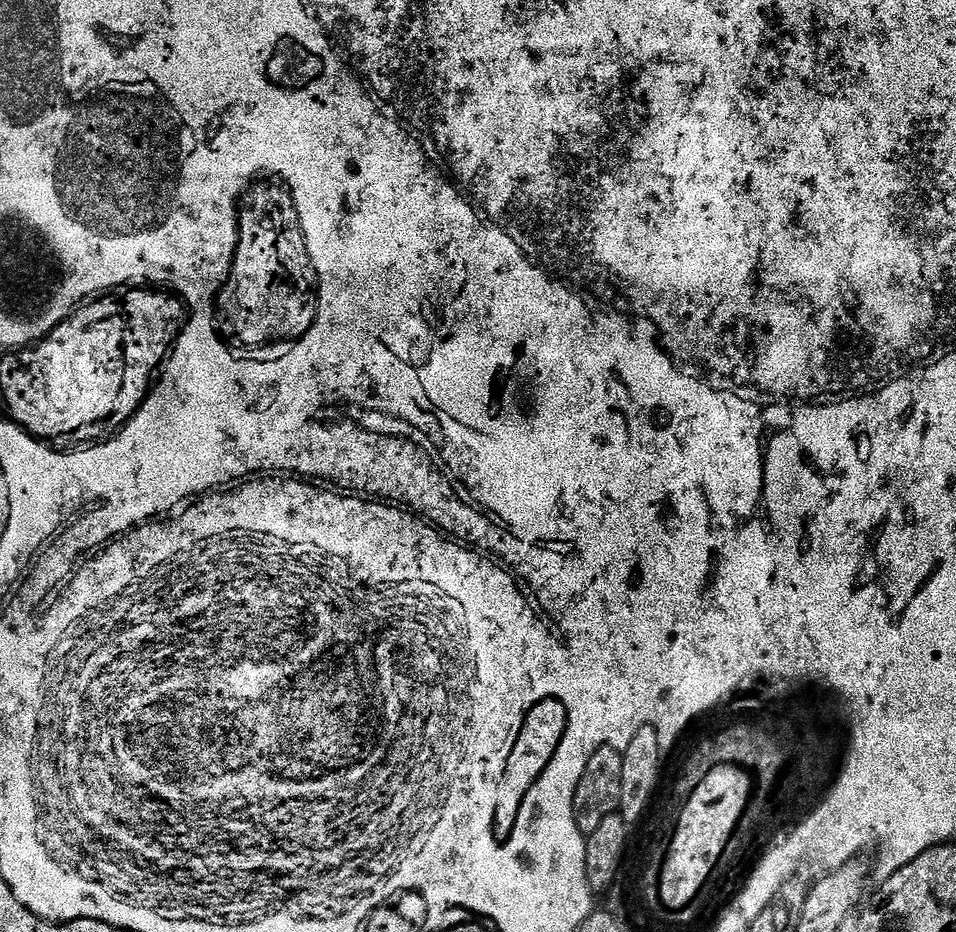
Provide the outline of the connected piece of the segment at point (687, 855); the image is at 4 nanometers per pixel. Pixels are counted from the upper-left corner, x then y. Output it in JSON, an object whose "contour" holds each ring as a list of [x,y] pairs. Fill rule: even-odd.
{"contour":[[[732,768],[713,770],[710,776],[700,784],[695,798],[688,805],[688,812],[680,824],[680,836],[672,844],[672,860],[668,860],[668,872],[664,872],[664,900],[668,904],[685,904],[688,896],[696,892],[696,888],[704,885],[704,876],[708,876],[712,864],[716,864],[716,856],[720,856],[720,848],[726,847],[728,832],[732,832],[732,824],[736,824],[736,816],[740,816],[740,808],[744,808],[744,796],[748,796],[748,780],[740,776],[740,771]]]}

